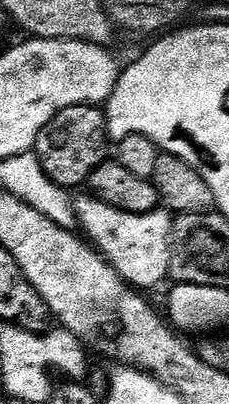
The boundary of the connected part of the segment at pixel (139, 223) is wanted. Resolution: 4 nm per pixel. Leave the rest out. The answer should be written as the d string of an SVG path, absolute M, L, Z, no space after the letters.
M86 197L74 199L78 225L83 225L82 233L111 263L111 267L123 281L135 288L155 286L158 282L168 281L171 273L172 215L163 208L150 210L147 214L134 214L129 210L111 206L100 198Z

